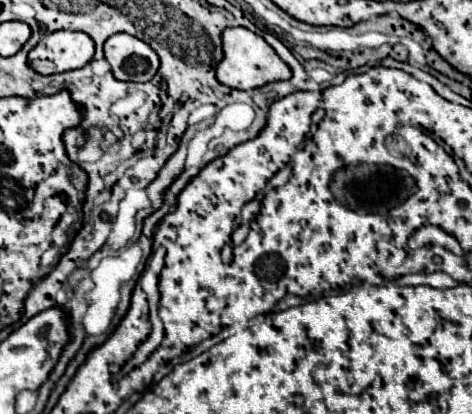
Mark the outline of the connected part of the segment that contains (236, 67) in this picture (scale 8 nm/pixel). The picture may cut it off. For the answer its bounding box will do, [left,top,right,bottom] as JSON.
[217,27,291,91]

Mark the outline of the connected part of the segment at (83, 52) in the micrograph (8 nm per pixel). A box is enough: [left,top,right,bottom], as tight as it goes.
[29,31,95,75]

